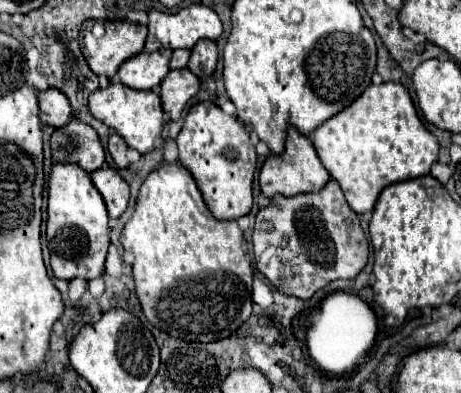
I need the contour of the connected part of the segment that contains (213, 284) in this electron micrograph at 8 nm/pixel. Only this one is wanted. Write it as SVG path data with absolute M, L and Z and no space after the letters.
M161 162L141 184L135 212L125 224L121 246L135 256L133 280L145 318L163 332L189 342L227 338L251 316L251 264L241 248L243 232L235 220L217 220L207 210L191 172L179 162Z

